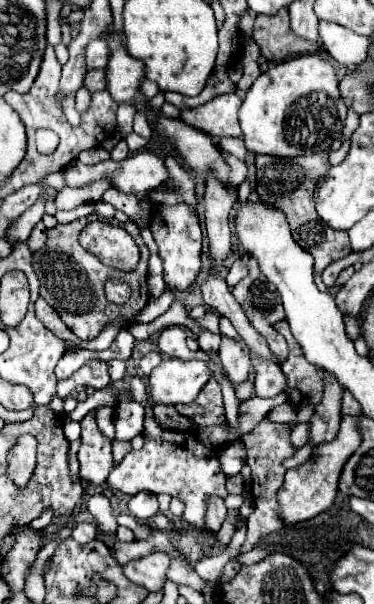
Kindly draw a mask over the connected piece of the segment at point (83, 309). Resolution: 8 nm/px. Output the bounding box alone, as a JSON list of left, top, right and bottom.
[33,215,149,341]

